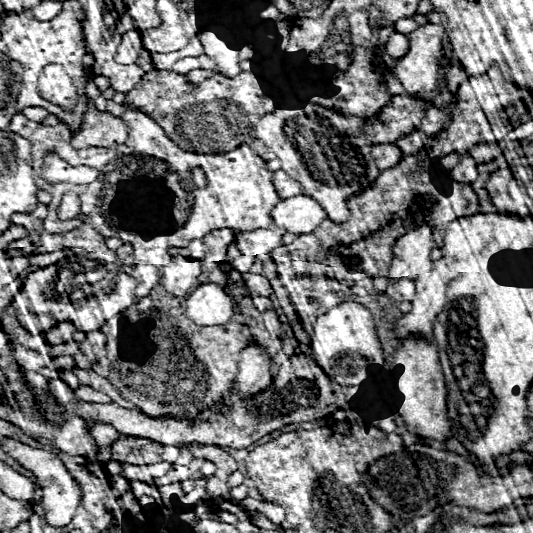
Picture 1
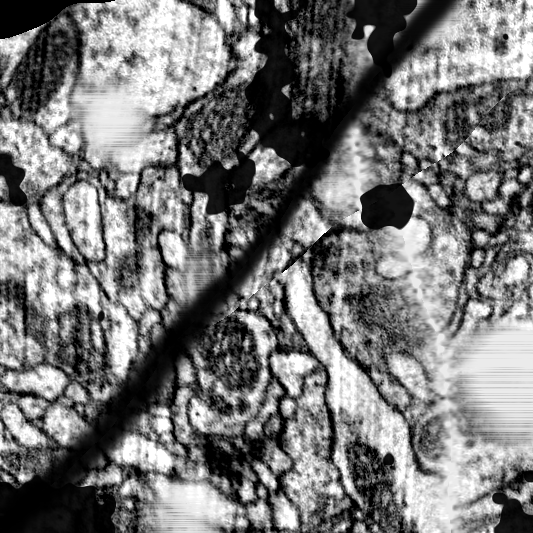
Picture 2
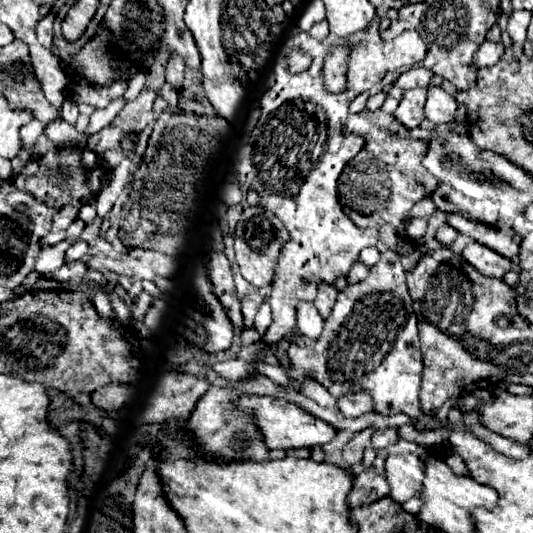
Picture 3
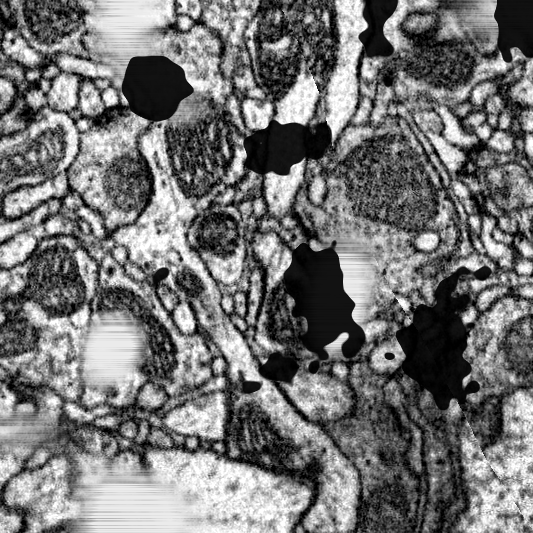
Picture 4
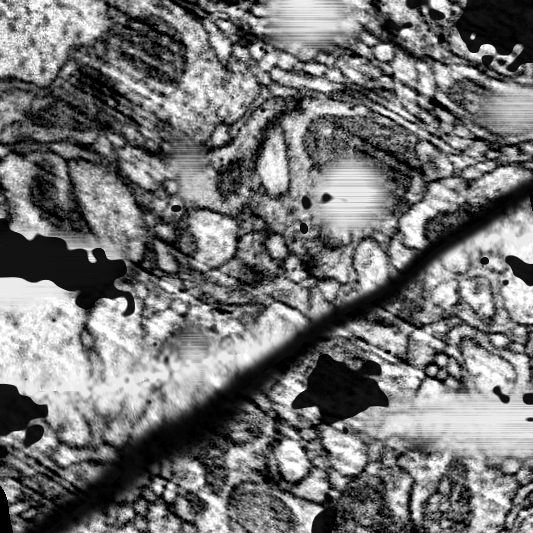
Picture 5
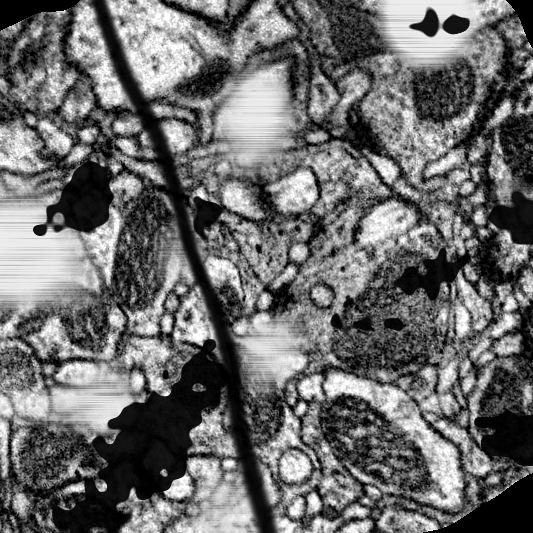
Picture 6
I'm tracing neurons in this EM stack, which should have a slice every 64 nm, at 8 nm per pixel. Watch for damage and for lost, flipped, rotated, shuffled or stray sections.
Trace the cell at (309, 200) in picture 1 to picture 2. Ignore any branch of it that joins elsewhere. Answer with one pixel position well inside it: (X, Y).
(172, 249)

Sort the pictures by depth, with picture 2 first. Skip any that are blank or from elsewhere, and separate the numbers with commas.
2, 4, 3, 6, 5, 1

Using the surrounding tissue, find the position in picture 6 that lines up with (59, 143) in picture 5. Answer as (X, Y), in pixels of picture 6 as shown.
(311, 31)

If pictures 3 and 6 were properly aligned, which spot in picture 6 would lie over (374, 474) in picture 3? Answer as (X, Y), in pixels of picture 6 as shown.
(74, 132)

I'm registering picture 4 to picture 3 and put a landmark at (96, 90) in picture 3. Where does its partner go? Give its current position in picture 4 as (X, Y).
(466, 100)

